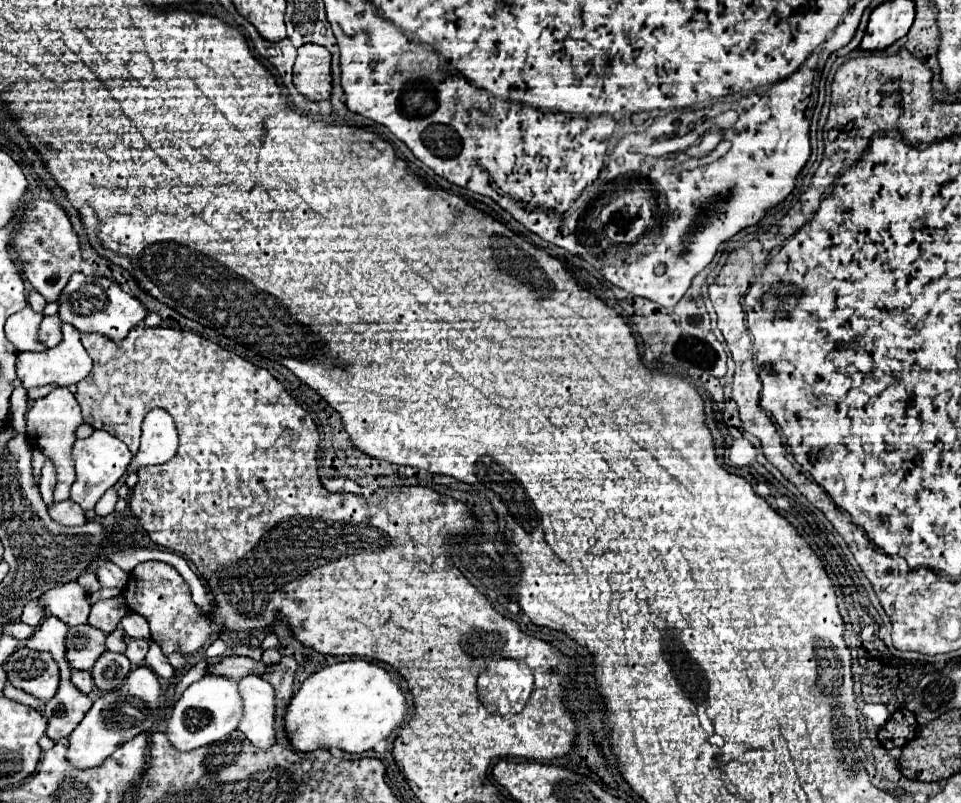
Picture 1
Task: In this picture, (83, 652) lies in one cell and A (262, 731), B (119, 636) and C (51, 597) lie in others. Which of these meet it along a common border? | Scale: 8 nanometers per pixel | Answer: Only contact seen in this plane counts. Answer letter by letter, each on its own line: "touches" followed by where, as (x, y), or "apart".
A: apart
B: touches (104, 642)
C: touches (77, 625)

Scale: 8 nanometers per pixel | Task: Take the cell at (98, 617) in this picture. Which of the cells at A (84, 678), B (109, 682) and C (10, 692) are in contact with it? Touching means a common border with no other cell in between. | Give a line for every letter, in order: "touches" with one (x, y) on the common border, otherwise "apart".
A: apart
B: apart
C: apart

